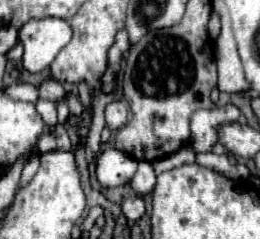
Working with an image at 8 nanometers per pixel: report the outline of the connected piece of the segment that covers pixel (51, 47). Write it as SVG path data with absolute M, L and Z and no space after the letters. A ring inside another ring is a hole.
M58 17L32 19L20 29L20 43L24 47L22 69L28 73L44 71L60 49L72 39L72 27Z

